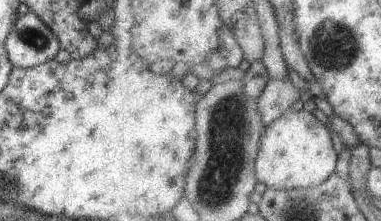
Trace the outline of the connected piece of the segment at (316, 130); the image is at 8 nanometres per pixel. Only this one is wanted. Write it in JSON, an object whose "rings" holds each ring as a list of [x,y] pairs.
{"rings":[[[291,109],[266,128],[257,159],[257,176],[259,181],[276,189],[310,189],[324,185],[336,173],[338,160],[340,154],[330,128],[313,112]]]}

